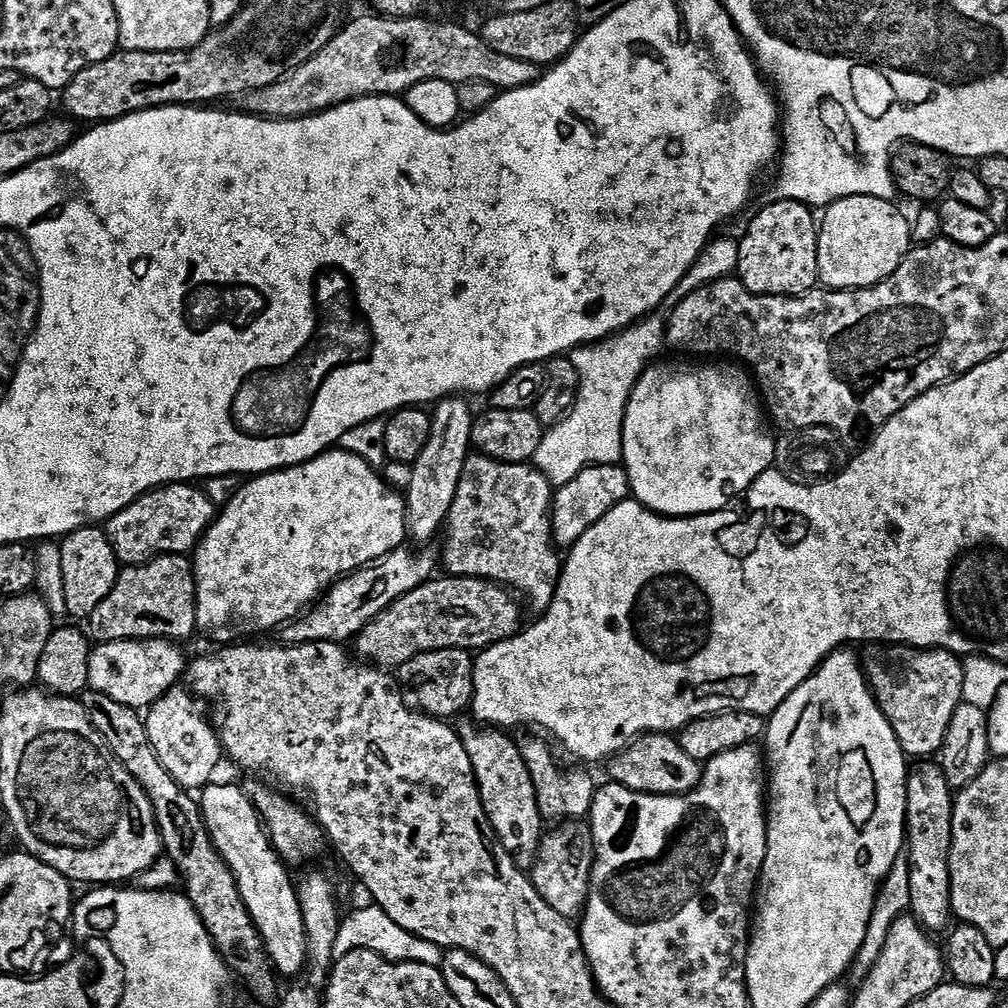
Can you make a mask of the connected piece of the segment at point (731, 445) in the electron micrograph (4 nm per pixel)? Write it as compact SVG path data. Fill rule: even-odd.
M720 362L684 364L673 372L649 366L628 399L624 411L622 467L628 472L631 495L659 516L721 512L735 501L732 500L735 496L743 497L751 484L775 465L772 463L776 460L776 440L764 425L766 416L753 377L739 363L716 363Z

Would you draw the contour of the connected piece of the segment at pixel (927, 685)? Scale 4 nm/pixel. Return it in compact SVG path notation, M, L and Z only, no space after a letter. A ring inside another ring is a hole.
M877 644L867 649L868 653L863 653L862 667L864 675L868 678L868 687L872 689L873 696L876 697L876 705L882 710L882 714L890 722L890 726L894 730L894 734L898 738L898 742L902 746L905 757L920 756L916 758L932 758L939 753L944 747L944 739L946 738L946 730L950 730L950 720L954 718L954 710L958 710L958 706L964 699L964 691L962 690L962 682L964 681L964 660L956 656L952 652L946 651L944 648L909 648L906 644Z

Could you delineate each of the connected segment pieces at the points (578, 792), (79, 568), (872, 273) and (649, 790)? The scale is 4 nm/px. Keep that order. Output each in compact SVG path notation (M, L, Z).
M540 736L519 737L520 753L526 762L526 770L530 770L530 782L534 782L534 798L538 802L540 819L549 825L564 824L570 820L584 820L591 817L592 803L596 797L597 781L592 781L588 772L580 768L572 768L567 772L560 768L556 761L553 745Z
M100 526L74 530L59 541L59 546L62 550L62 578L66 582L66 598L62 601L63 607L68 607L68 612L74 619L87 621L94 614L94 610L98 610L106 594L114 590L114 582L120 577L122 565L110 546L107 531Z
M854 195L836 200L823 211L817 231L818 272L823 287L852 291L892 276L912 248L911 221L895 204L870 195Z
M649 734L633 740L627 748L607 761L607 779L635 792L655 796L681 796L694 790L700 781L701 761L690 758L682 750L679 739L672 734Z

